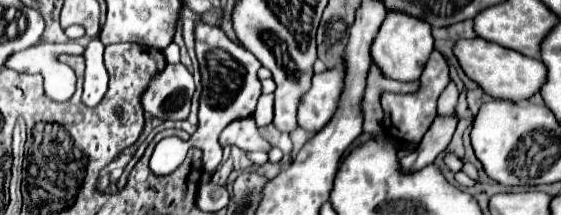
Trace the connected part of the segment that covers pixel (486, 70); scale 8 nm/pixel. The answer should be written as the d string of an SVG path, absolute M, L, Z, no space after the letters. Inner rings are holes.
M479 37L459 39L453 45L453 55L457 57L465 75L471 81L475 81L493 99L507 99L513 103L523 103L541 89L541 83L545 83L545 65L543 63L539 63L537 59L525 57L513 49L505 49L497 43L479 39Z

